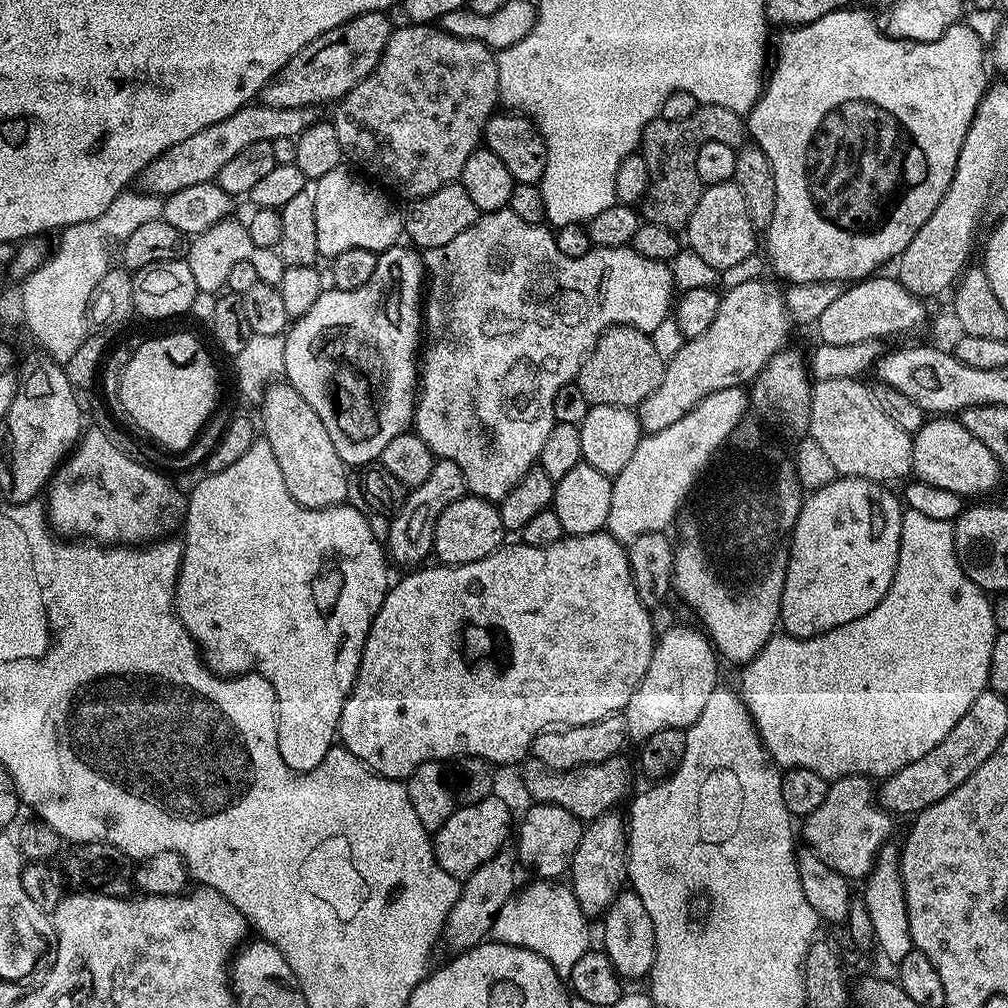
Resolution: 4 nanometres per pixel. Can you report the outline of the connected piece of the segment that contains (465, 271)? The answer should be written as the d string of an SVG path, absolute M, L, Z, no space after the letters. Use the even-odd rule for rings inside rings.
M500 208L496 212L485 212L458 238L446 242L446 246L434 246L423 249L422 259L426 273L426 295L422 300L422 351L418 356L418 395L414 400L414 431L417 436L430 446L433 457L449 460L462 470L466 478L468 492L473 496L480 496L483 500L499 502L520 484L520 480L527 472L537 467L542 446L546 446L546 438L550 438L550 430L555 426L554 396L562 386L573 383L580 373L580 367L586 358L596 349L600 335L610 328L625 324L643 332L652 333L662 326L662 322L669 319L674 308L674 283L671 267L663 260L646 258L632 247L602 248L593 247L582 258L566 258L562 250L558 250L558 242L551 227L544 224L522 222L518 214L511 210Z

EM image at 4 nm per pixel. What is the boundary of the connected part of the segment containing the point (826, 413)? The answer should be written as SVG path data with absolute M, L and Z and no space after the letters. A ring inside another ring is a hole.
M859 379L817 380L812 386L812 401L807 431L810 439L822 446L826 458L834 462L841 477L892 482L913 475L912 436L886 415L872 397L872 388ZM903 476L908 476L904 477Z

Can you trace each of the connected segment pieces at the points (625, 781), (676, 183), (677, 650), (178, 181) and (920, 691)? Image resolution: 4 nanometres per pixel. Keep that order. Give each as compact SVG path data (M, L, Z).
M624 754L611 756L609 760L597 764L583 764L561 772L556 772L540 760L528 758L522 764L524 788L533 796L531 799L535 803L562 806L562 810L570 810L570 814L574 814L581 822L591 822L613 811L617 807L616 803L633 791L632 768L626 757Z
M699 105L694 114L682 121L657 118L644 128L642 155L650 170L648 194L642 201L642 216L647 223L661 224L673 230L687 229L688 219L698 202L702 185L698 178L698 150L706 142L726 142L737 150L746 143L746 124L741 113L726 110L726 106Z
M677 626L658 637L650 666L646 674L642 674L642 682L638 682L634 698L630 698L622 713L628 727L628 740L643 742L650 738L650 734L658 734L658 730L687 730L691 724L698 722L698 714L706 710L706 702L710 702L710 694L714 694L718 686L716 660L718 653L703 631L700 633L692 628Z
M263 102L248 104L230 118L214 122L214 126L206 126L206 130L198 130L198 134L190 134L190 138L182 138L178 146L170 146L170 150L154 158L154 162L150 162L139 174L139 191L166 198L178 190L186 190L186 186L213 183L219 177L222 166L226 166L234 154L246 150L246 146L254 146L254 142L272 142L276 138L295 140L316 123L316 112L315 107L279 108Z
M907 510L902 518L902 534L900 535L900 549L898 550L898 566L894 570L894 578L890 590L886 590L886 598L870 610L862 618L854 618L854 622L846 622L829 632L818 634L814 638L798 638L787 634L777 634L753 660L739 669L740 685L738 691L740 699L748 707L752 721L756 723L756 730L768 757L773 764L781 769L805 768L814 770L822 779L829 782L841 780L843 776L866 776L869 778L883 778L902 770L902 766L910 766L922 754L930 754L954 726L958 726L958 718L974 706L974 698L978 698L988 688L990 678L990 658L994 654L996 641L996 619L992 613L993 601L986 595L984 589L978 587L962 570L954 550L954 530L947 520L929 518L927 514L918 514L918 510Z

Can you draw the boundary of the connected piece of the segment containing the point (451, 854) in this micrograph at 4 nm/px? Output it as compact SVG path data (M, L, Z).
M499 795L487 796L482 802L474 802L457 807L452 816L434 833L436 862L446 870L446 874L457 878L467 878L478 866L494 858L509 843L508 827L513 827L514 816L508 813L508 804L499 800Z

